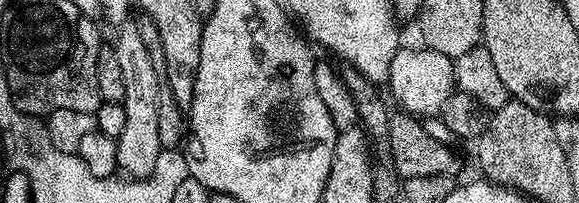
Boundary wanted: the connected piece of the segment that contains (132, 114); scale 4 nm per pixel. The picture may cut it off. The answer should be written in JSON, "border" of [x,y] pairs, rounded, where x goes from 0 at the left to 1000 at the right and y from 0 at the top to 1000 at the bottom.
{"border":[[[221,103],[202,143],[206,197],[195,212],[202,261],[202,300],[209,315],[209,360],[216,394],[216,635],[202,690],[202,793],[206,842],[230,882],[252,882],[264,852],[271,813],[271,773],[283,739],[278,675],[271,675],[271,517],[278,498],[278,355],[264,320],[264,281],[257,281],[257,241],[250,241],[250,202],[244,202],[240,113]]]}

